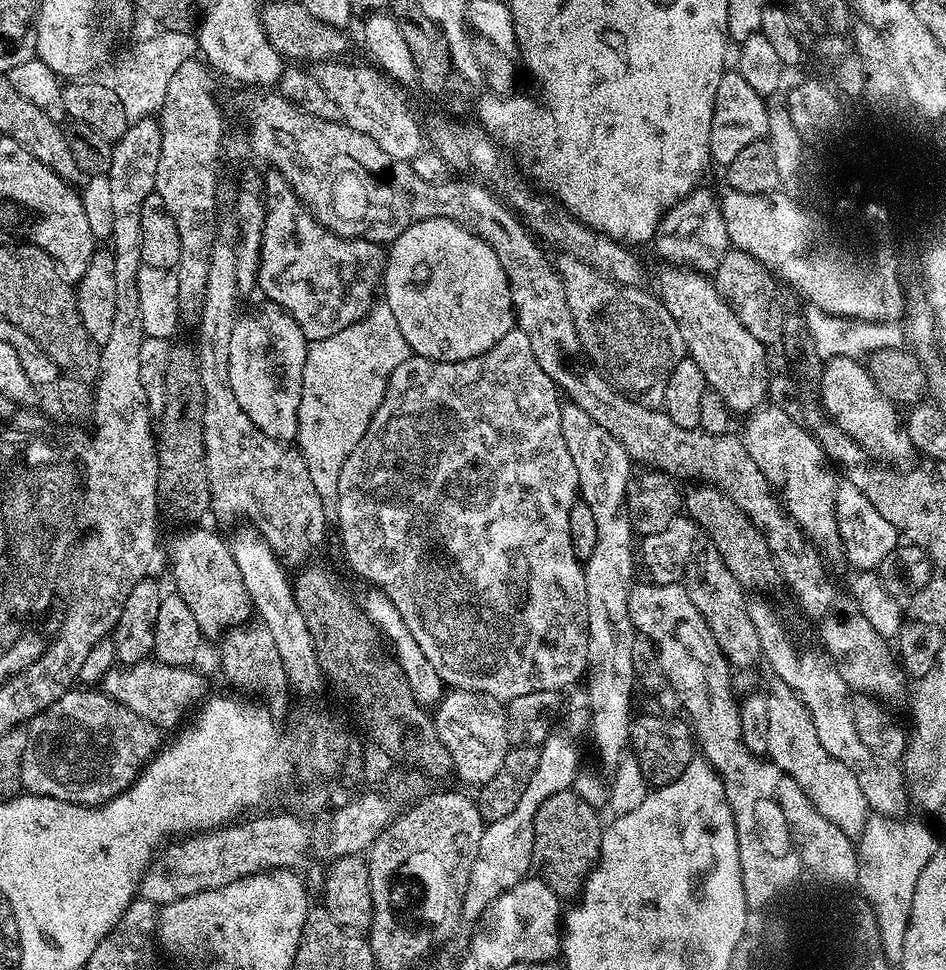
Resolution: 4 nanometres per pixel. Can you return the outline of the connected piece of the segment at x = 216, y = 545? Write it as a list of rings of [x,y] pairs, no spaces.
[[[192,528],[173,540],[170,556],[172,580],[176,583],[175,595],[180,596],[186,606],[190,606],[205,638],[223,637],[229,628],[253,619],[252,599],[248,597],[242,574],[238,574],[237,563],[225,537],[223,540],[218,533],[208,528]]]

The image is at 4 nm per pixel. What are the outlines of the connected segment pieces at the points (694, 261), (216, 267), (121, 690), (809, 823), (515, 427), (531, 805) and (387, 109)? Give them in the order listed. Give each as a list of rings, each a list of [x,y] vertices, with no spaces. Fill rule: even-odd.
[[[704,191],[691,192],[664,213],[654,245],[669,265],[686,268],[689,272],[714,274],[718,270],[718,262],[722,262],[722,258],[730,250],[730,245],[726,218],[720,209],[717,193]]]
[[[235,223],[219,225],[212,247],[210,278],[204,305],[198,313],[199,364],[205,388],[205,456],[211,492],[211,511],[220,516],[245,516],[263,534],[268,545],[285,565],[304,566],[313,559],[312,548],[324,540],[330,524],[329,509],[318,498],[310,470],[299,447],[262,434],[238,406],[228,385],[230,334],[234,334],[236,309],[236,265],[238,228]]]
[[[154,658],[132,665],[111,668],[100,683],[101,691],[112,700],[146,718],[161,731],[177,729],[190,707],[196,707],[207,697],[205,678],[191,667],[172,667],[158,663]]]
[[[633,583],[630,590],[630,622],[634,622],[637,633],[656,647],[658,662],[662,666],[668,685],[676,692],[682,712],[694,729],[695,743],[703,759],[711,764],[724,783],[726,798],[734,814],[734,826],[738,834],[738,854],[742,870],[742,890],[746,894],[749,909],[764,908],[787,892],[816,892],[819,888],[848,888],[860,878],[860,857],[853,837],[842,834],[810,802],[810,798],[776,764],[767,758],[755,756],[742,742],[740,708],[737,697],[732,697],[733,669],[718,650],[706,618],[698,614],[694,602],[685,598],[686,592],[680,584]]]
[[[516,326],[516,327],[513,327],[513,329],[512,329],[512,332],[511,332],[511,333],[510,333],[510,334],[506,334],[506,338],[502,338],[502,342],[498,342],[498,346],[494,346],[494,347],[493,347],[493,348],[491,348],[491,349],[490,349],[490,350],[486,350],[486,354],[482,354],[482,355],[481,355],[481,356],[475,356],[475,357],[474,357],[474,358],[466,358],[466,359],[465,359],[465,360],[463,360],[463,361],[462,361],[462,362],[438,362],[438,361],[437,361],[437,360],[431,360],[431,359],[430,359],[430,358],[422,358],[422,357],[421,357],[421,356],[414,356],[414,355],[411,355],[411,356],[409,356],[409,358],[408,358],[408,360],[407,360],[407,361],[406,361],[406,362],[402,362],[402,366],[398,366],[398,370],[394,370],[394,374],[390,374],[390,382],[389,382],[389,383],[388,383],[388,385],[387,385],[387,386],[386,386],[386,394],[385,394],[385,395],[384,395],[384,397],[383,397],[383,398],[382,398],[382,402],[381,402],[381,403],[380,403],[380,405],[379,405],[379,406],[378,406],[378,410],[377,410],[377,411],[376,411],[376,412],[375,412],[375,413],[374,413],[374,414],[373,414],[373,416],[372,416],[372,417],[371,417],[371,418],[370,418],[370,426],[366,426],[366,434],[362,434],[362,442],[358,442],[358,446],[354,446],[354,454],[350,454],[350,458],[346,458],[346,466],[342,466],[342,475],[341,475],[341,476],[339,476],[339,477],[338,477],[338,498],[337,498],[337,499],[336,499],[336,502],[335,502],[335,505],[334,505],[334,520],[335,520],[335,523],[336,523],[336,520],[337,520],[337,522],[338,522],[338,523],[340,523],[340,542],[341,542],[341,544],[342,544],[342,545],[343,545],[343,546],[344,546],[344,556],[345,556],[345,558],[346,558],[346,559],[348,559],[348,564],[349,564],[349,566],[350,566],[350,567],[352,567],[352,568],[353,568],[353,570],[354,570],[354,571],[356,571],[356,572],[357,572],[357,574],[358,574],[358,575],[360,575],[360,576],[361,576],[361,578],[362,578],[362,579],[364,579],[364,580],[369,580],[369,581],[368,581],[368,582],[367,582],[367,583],[368,583],[368,584],[369,584],[369,585],[371,585],[371,587],[374,587],[374,588],[379,588],[379,589],[380,589],[380,591],[382,591],[382,592],[384,592],[384,594],[385,594],[385,596],[386,596],[386,598],[388,598],[388,599],[389,599],[389,600],[390,600],[390,602],[392,602],[392,603],[393,603],[393,604],[394,604],[394,606],[395,606],[395,607],[396,607],[396,609],[397,609],[397,610],[398,610],[398,614],[402,614],[402,622],[406,622],[406,626],[407,626],[407,627],[408,627],[408,629],[409,629],[409,630],[410,630],[410,634],[414,634],[414,642],[418,642],[418,646],[419,646],[419,647],[420,647],[420,653],[422,653],[422,655],[424,655],[424,657],[425,657],[425,658],[426,658],[426,662],[430,662],[430,666],[434,666],[434,670],[435,670],[435,671],[436,671],[436,673],[437,673],[437,674],[438,674],[438,675],[439,675],[439,676],[440,676],[440,679],[441,679],[441,680],[443,680],[443,681],[444,681],[444,683],[445,683],[445,685],[447,685],[447,687],[448,687],[448,688],[449,688],[449,689],[452,689],[452,690],[459,690],[459,691],[462,691],[462,692],[481,692],[481,693],[482,693],[482,694],[490,694],[490,695],[491,695],[491,696],[493,696],[493,697],[494,697],[494,698],[498,698],[498,699],[499,699],[499,700],[501,700],[501,702],[507,702],[507,701],[510,701],[510,700],[513,700],[513,699],[514,699],[514,698],[522,698],[522,694],[534,694],[534,693],[535,693],[535,692],[558,692],[558,693],[563,693],[563,692],[564,692],[564,691],[565,691],[565,689],[564,689],[564,688],[568,688],[568,687],[570,687],[570,686],[571,686],[571,684],[572,684],[572,683],[574,683],[574,682],[575,682],[575,680],[576,680],[576,679],[578,679],[578,678],[579,678],[579,676],[580,676],[580,679],[581,679],[581,677],[583,677],[583,676],[584,676],[584,675],[585,675],[585,673],[587,673],[587,671],[588,671],[588,607],[587,607],[587,606],[586,606],[586,578],[585,578],[585,577],[584,577],[584,570],[583,570],[583,567],[582,567],[582,562],[581,562],[581,560],[580,560],[580,559],[579,559],[579,558],[578,558],[578,557],[577,557],[577,556],[576,556],[576,555],[575,555],[575,554],[574,554],[574,546],[573,546],[573,545],[572,545],[572,543],[571,543],[571,542],[570,542],[570,510],[571,510],[571,509],[572,509],[572,507],[574,507],[574,506],[575,506],[575,505],[576,505],[576,502],[577,502],[577,499],[578,499],[578,489],[579,489],[579,487],[580,487],[580,483],[579,483],[579,482],[578,482],[578,470],[574,470],[574,458],[570,458],[570,450],[566,450],[566,438],[562,438],[562,416],[561,416],[561,414],[560,414],[560,409],[561,409],[561,407],[562,407],[562,396],[561,396],[561,393],[560,393],[560,392],[559,392],[559,391],[558,391],[558,389],[557,389],[557,387],[556,387],[556,384],[555,384],[555,383],[554,383],[554,381],[553,381],[553,380],[552,380],[552,379],[551,379],[551,378],[549,378],[549,377],[548,377],[548,376],[547,376],[547,375],[546,375],[546,374],[545,374],[545,372],[544,372],[544,371],[543,371],[543,370],[542,370],[542,366],[538,366],[538,358],[534,358],[534,349],[533,349],[533,348],[531,348],[531,347],[530,347],[530,338],[526,338],[526,334],[522,334],[522,330],[521,330],[521,329],[520,329],[520,328],[519,328],[519,326]]]
[[[572,720],[568,725],[557,727],[539,745],[540,757],[538,770],[530,777],[530,783],[522,793],[518,806],[514,806],[506,818],[498,818],[498,822],[487,825],[482,834],[482,846],[478,846],[478,858],[474,858],[474,870],[470,870],[470,882],[464,895],[463,915],[485,915],[486,909],[493,904],[503,892],[510,890],[518,881],[525,879],[532,868],[532,851],[534,850],[534,814],[538,814],[538,806],[559,792],[571,789],[576,772],[582,767],[580,760],[580,735],[586,728],[578,721]]]
[[[343,59],[326,60],[317,63],[314,75],[330,98],[338,105],[340,120],[349,124],[354,130],[372,136],[390,158],[411,162],[425,147],[426,136],[422,124],[416,121],[414,113],[408,109],[404,96],[399,87],[379,68],[371,63],[344,64]]]

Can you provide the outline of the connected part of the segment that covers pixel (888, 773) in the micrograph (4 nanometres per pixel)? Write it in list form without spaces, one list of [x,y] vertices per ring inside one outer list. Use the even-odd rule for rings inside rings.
[[[749,599],[748,613],[758,630],[763,663],[772,667],[779,683],[796,691],[814,722],[818,742],[822,742],[824,749],[838,762],[842,762],[842,766],[846,766],[850,774],[854,774],[862,794],[866,794],[869,809],[875,815],[903,817],[907,813],[904,811],[909,811],[910,801],[901,765],[897,761],[876,756],[874,750],[870,750],[870,746],[866,746],[866,742],[858,738],[858,730],[854,730],[853,693],[846,686],[846,682],[842,682],[842,674],[838,674],[827,652],[815,652],[812,648],[800,649],[791,630],[780,621],[779,614],[764,600]]]

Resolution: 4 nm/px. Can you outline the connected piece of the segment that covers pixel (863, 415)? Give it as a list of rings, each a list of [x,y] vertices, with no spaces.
[[[833,357],[825,361],[818,390],[821,407],[827,415],[849,433],[871,459],[883,464],[899,464],[915,455],[916,449],[908,429],[898,414],[899,407],[882,394],[859,359]]]

